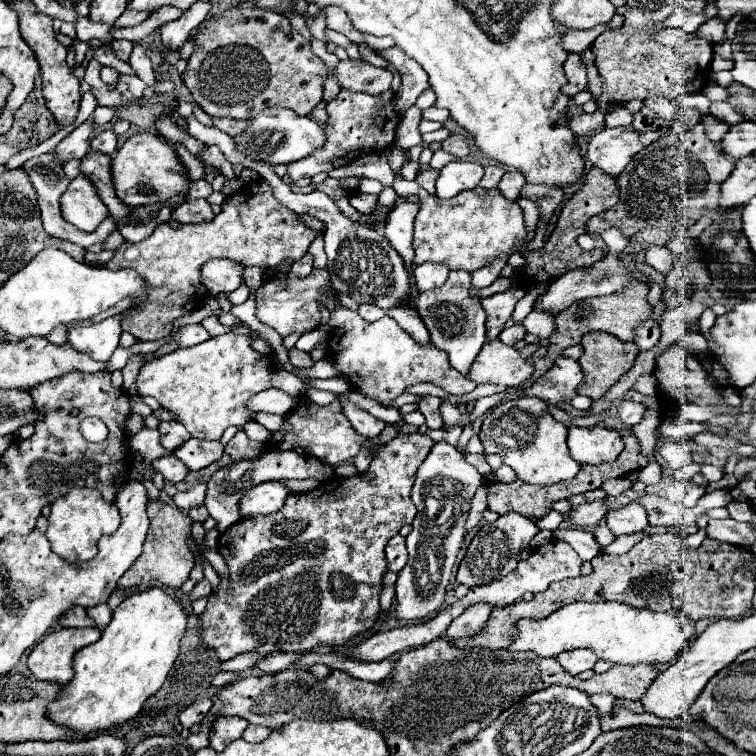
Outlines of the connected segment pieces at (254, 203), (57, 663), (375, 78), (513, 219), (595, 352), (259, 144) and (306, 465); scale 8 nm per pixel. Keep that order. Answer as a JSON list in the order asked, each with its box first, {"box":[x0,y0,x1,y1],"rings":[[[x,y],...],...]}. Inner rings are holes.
[{"box":[108,178,320,342],"rings":[[[260,178],[256,182],[246,184],[242,190],[238,190],[236,194],[228,196],[222,204],[222,212],[216,214],[210,222],[202,222],[202,224],[180,224],[180,226],[170,226],[170,224],[158,224],[156,230],[142,242],[136,244],[128,244],[124,242],[112,260],[108,260],[108,268],[118,270],[118,268],[132,268],[136,270],[148,284],[150,292],[148,298],[142,302],[142,310],[136,314],[130,314],[128,318],[124,318],[124,330],[134,334],[138,340],[144,342],[154,342],[154,340],[162,340],[172,332],[174,320],[200,308],[206,302],[206,288],[202,286],[200,280],[200,270],[204,266],[204,262],[208,258],[230,258],[230,260],[238,260],[242,266],[258,266],[258,268],[278,268],[282,262],[286,260],[298,260],[308,252],[308,246],[312,244],[312,240],[316,236],[320,236],[320,230],[314,230],[310,226],[306,226],[298,214],[294,214],[292,210],[284,208],[276,198],[274,192],[270,188],[270,184]]]},{"box":[28,628,100,684],"rings":[[[62,628],[42,638],[28,656],[28,668],[36,680],[52,680],[68,684],[74,678],[72,658],[88,644],[100,638],[98,628]]]},{"box":[334,60,394,94],"rings":[[[344,60],[338,64],[334,72],[342,88],[368,94],[382,94],[384,90],[390,90],[390,82],[394,78],[392,70],[376,68],[368,62],[358,60]]]},{"box":[393,176,530,274],"rings":[[[402,176],[396,177],[393,188],[400,197],[416,195],[420,198],[420,212],[414,220],[414,260],[412,260],[414,266],[424,264],[424,262],[440,262],[440,264],[446,264],[450,270],[466,270],[472,274],[474,270],[490,266],[496,258],[506,256],[514,246],[522,244],[518,252],[524,252],[526,246],[530,244],[530,240],[526,240],[528,228],[524,224],[522,208],[516,202],[504,198],[498,188],[486,190],[478,186],[472,190],[464,190],[450,200],[440,200],[428,194],[415,180],[408,181]]]},{"box":[576,332,640,400],"rings":[[[590,332],[588,336],[582,338],[580,344],[582,344],[584,352],[582,352],[578,362],[584,370],[584,382],[578,386],[576,392],[582,394],[582,396],[590,396],[592,400],[602,398],[610,390],[610,386],[614,386],[634,366],[634,360],[640,352],[634,342],[630,342],[630,344],[622,342],[608,332]]]},{"box":[234,108,326,164],"rings":[[[272,108],[272,110],[264,110],[264,114],[260,114],[260,118],[250,120],[248,130],[240,138],[234,138],[234,142],[252,160],[262,160],[262,162],[270,162],[270,164],[292,164],[292,162],[302,160],[308,154],[316,152],[318,148],[322,148],[326,144],[326,134],[308,116],[292,114],[292,110]]]},{"box":[204,450,332,530],"rings":[[[264,450],[258,458],[252,460],[244,460],[244,462],[234,462],[230,466],[220,468],[218,472],[212,474],[212,478],[208,480],[208,490],[206,490],[206,500],[204,506],[208,508],[210,516],[216,520],[216,528],[218,530],[228,530],[232,524],[236,524],[242,516],[238,510],[238,502],[240,498],[246,494],[248,488],[264,482],[264,480],[292,480],[292,478],[316,478],[322,480],[324,476],[332,474],[332,466],[316,460],[316,458],[306,458],[296,454],[294,450]]]}]

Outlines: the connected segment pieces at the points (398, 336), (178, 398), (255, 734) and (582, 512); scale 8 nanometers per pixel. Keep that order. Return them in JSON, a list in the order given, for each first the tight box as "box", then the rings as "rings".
[{"box":[328,308,476,404],"rings":[[[338,308],[330,314],[328,326],[332,328],[330,350],[332,362],[338,366],[340,374],[350,382],[352,388],[360,390],[364,396],[380,400],[382,404],[394,400],[404,392],[406,386],[418,383],[432,383],[444,388],[448,394],[468,394],[476,388],[472,380],[462,376],[450,366],[446,352],[434,348],[432,344],[420,346],[398,326],[390,316],[378,322],[364,322],[358,312]]]},{"box":[136,332,274,440],"rings":[[[228,332],[146,362],[136,378],[136,388],[140,396],[154,396],[162,408],[170,410],[192,438],[220,440],[228,426],[242,428],[246,422],[256,420],[256,412],[248,410],[246,402],[254,394],[272,388],[274,372],[272,358],[256,352],[252,338]]]},{"box":[242,724,270,742],"rings":[[[252,724],[242,734],[242,738],[248,742],[264,742],[268,736],[270,736],[270,730],[266,726],[252,726]]]},{"box":[568,500,610,526],"rings":[[[594,500],[588,504],[572,506],[568,518],[570,518],[570,524],[574,526],[596,526],[598,520],[602,520],[608,510],[610,506],[606,500]]]}]

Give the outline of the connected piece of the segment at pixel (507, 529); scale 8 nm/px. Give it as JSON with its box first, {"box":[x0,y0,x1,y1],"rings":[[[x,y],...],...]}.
{"box":[458,512,538,586],"rings":[[[508,512],[504,516],[500,516],[496,522],[492,524],[484,524],[478,534],[472,538],[466,556],[460,562],[458,568],[458,582],[466,584],[466,586],[482,586],[488,582],[494,582],[502,576],[506,576],[508,572],[512,572],[520,560],[520,554],[528,548],[530,540],[538,534],[538,526],[534,520],[530,520],[528,516],[522,516],[520,512]]]}

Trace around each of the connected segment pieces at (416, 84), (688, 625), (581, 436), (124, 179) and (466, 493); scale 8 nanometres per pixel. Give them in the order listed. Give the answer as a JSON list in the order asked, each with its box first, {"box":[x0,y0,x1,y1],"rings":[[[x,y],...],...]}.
[{"box":[380,46,428,114],"rings":[[[396,46],[388,48],[388,50],[380,50],[380,56],[384,60],[388,60],[402,74],[402,86],[394,98],[394,110],[398,114],[402,114],[416,102],[420,92],[424,92],[428,88],[428,76],[424,74],[424,70],[420,68],[420,64],[416,60],[406,56]]]},{"box":[510,602,694,664],"rings":[[[572,602],[542,620],[520,618],[514,628],[516,638],[512,638],[510,652],[526,650],[548,658],[574,648],[590,648],[614,664],[668,664],[694,636],[694,622],[682,612],[636,610],[618,602]]]},{"box":[566,426,624,464],"rings":[[[572,426],[566,444],[570,456],[580,464],[612,462],[624,448],[620,434],[604,426],[594,426],[594,428]]]},{"box":[112,132,190,206],"rings":[[[150,132],[136,134],[124,142],[112,162],[112,176],[118,198],[128,206],[160,204],[170,198],[186,196],[190,190],[190,176],[172,142],[160,140],[158,134]]]},{"box":[396,440,482,624],"rings":[[[444,440],[432,446],[428,458],[418,468],[416,482],[412,486],[412,502],[416,504],[418,514],[412,522],[412,532],[406,536],[408,562],[398,572],[396,582],[398,620],[422,624],[442,610],[448,578],[466,536],[470,500],[480,484],[482,474],[464,460],[464,454]]]}]

